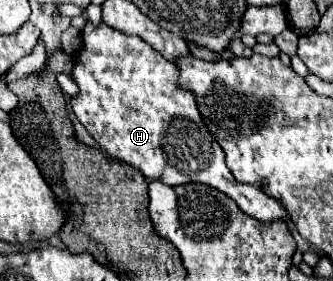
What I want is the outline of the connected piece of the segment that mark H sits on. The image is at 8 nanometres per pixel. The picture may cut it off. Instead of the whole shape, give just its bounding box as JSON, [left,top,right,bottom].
[71,23,289,223]

